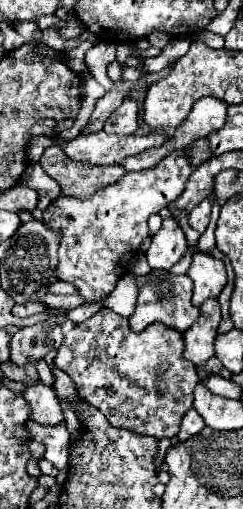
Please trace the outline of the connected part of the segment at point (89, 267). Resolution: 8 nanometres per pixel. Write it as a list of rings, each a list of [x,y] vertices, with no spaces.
[[[175,150],[157,166],[141,172],[127,172],[119,184],[103,188],[103,192],[95,192],[95,196],[77,200],[61,194],[55,198],[45,210],[45,224],[61,234],[57,278],[77,286],[87,302],[103,300],[127,272],[129,260],[125,258],[137,252],[149,236],[149,216],[175,202],[183,194],[193,172],[195,166],[189,154],[185,150]]]

